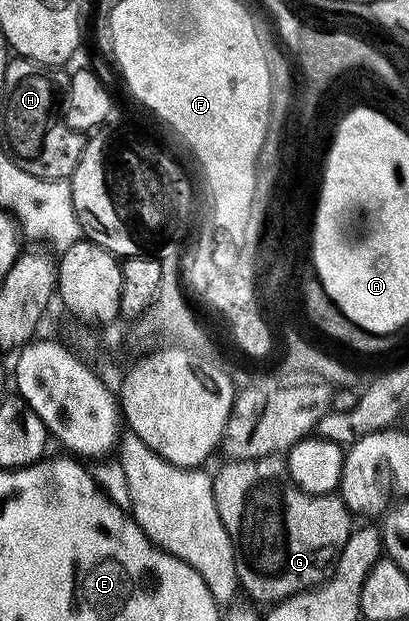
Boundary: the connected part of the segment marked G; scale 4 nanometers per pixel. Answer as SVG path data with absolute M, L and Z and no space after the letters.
M279 456L227 460L223 464L213 474L215 500L217 512L235 550L236 576L242 593L256 598L251 599L256 603L274 604L302 590L314 590L326 582L353 529L353 515L342 498L330 494L307 494L299 489L298 484L287 475L286 461Z

